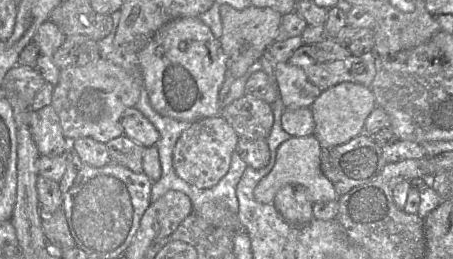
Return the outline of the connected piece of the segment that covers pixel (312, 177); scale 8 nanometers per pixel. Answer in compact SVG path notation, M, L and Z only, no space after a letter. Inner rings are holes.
M313 134L311 136L291 137L277 150L276 162L272 170L263 177L254 190L254 198L262 204L271 204L278 190L287 184L303 186L313 203L329 202L339 198L333 184L324 176L320 167L321 145Z

